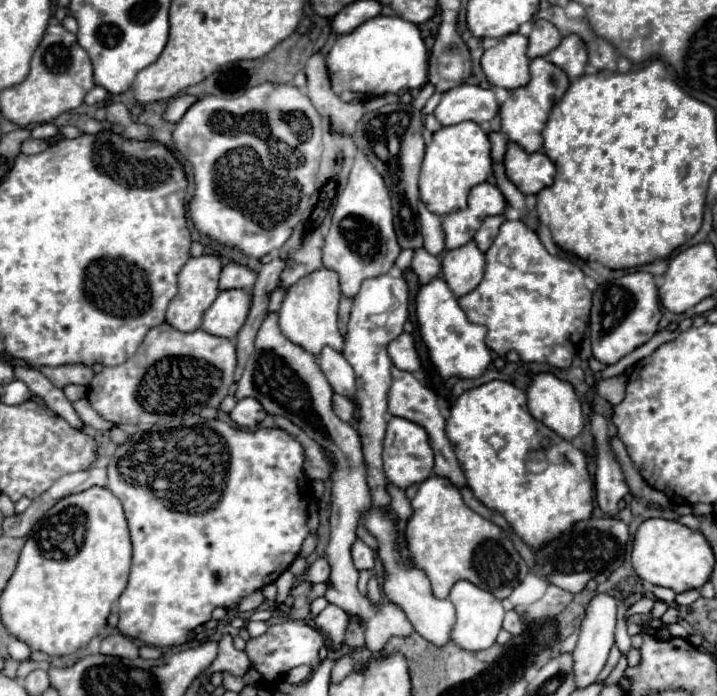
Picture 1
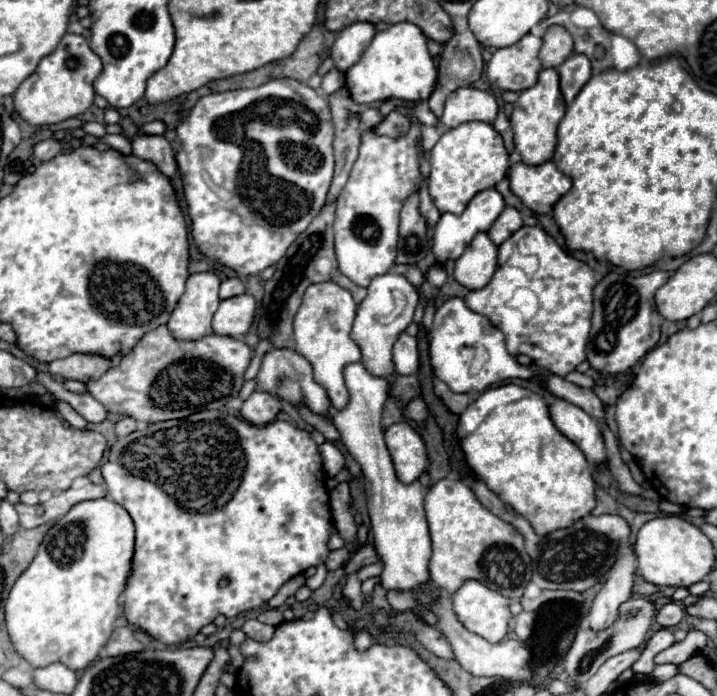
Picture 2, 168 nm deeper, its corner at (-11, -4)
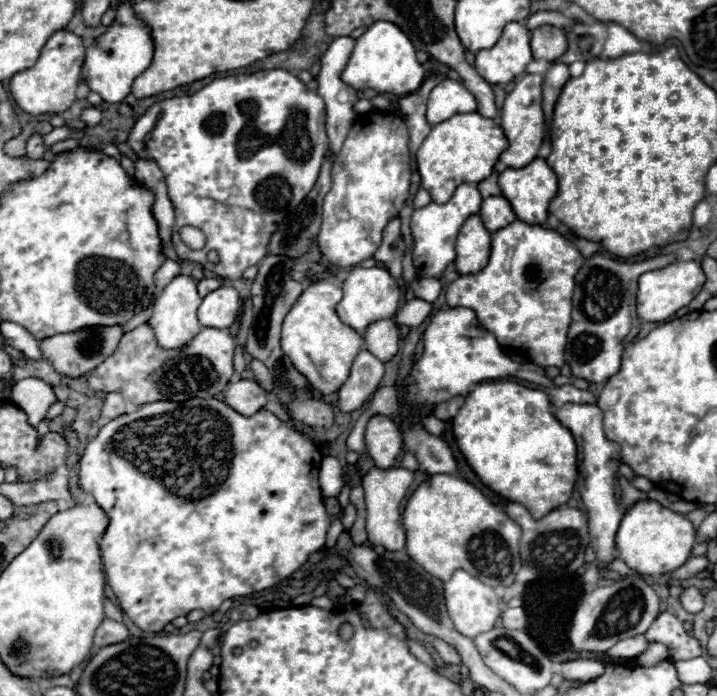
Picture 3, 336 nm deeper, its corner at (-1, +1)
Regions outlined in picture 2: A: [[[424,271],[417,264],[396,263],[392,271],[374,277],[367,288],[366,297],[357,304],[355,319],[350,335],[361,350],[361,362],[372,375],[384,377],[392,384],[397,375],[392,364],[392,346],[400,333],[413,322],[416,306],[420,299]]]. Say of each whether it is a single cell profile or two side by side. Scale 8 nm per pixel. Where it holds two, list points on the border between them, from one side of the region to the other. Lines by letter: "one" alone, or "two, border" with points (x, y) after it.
A: two, border (392, 271), (401, 274), (419, 292)

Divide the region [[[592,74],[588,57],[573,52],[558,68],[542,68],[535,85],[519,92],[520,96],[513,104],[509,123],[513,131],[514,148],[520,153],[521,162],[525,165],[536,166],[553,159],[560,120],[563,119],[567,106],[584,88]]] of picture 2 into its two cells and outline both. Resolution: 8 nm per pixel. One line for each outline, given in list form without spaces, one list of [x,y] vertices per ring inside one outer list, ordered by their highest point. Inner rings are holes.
[[[573,52],[562,65],[558,66],[556,72],[560,76],[560,92],[567,106],[572,103],[576,94],[584,88],[593,74],[588,57],[577,52]]]
[[[556,68],[541,69],[535,85],[519,92],[519,99],[513,106],[509,123],[513,131],[515,150],[520,153],[521,162],[536,166],[553,159],[557,144],[557,130],[567,105],[560,92],[560,76]]]

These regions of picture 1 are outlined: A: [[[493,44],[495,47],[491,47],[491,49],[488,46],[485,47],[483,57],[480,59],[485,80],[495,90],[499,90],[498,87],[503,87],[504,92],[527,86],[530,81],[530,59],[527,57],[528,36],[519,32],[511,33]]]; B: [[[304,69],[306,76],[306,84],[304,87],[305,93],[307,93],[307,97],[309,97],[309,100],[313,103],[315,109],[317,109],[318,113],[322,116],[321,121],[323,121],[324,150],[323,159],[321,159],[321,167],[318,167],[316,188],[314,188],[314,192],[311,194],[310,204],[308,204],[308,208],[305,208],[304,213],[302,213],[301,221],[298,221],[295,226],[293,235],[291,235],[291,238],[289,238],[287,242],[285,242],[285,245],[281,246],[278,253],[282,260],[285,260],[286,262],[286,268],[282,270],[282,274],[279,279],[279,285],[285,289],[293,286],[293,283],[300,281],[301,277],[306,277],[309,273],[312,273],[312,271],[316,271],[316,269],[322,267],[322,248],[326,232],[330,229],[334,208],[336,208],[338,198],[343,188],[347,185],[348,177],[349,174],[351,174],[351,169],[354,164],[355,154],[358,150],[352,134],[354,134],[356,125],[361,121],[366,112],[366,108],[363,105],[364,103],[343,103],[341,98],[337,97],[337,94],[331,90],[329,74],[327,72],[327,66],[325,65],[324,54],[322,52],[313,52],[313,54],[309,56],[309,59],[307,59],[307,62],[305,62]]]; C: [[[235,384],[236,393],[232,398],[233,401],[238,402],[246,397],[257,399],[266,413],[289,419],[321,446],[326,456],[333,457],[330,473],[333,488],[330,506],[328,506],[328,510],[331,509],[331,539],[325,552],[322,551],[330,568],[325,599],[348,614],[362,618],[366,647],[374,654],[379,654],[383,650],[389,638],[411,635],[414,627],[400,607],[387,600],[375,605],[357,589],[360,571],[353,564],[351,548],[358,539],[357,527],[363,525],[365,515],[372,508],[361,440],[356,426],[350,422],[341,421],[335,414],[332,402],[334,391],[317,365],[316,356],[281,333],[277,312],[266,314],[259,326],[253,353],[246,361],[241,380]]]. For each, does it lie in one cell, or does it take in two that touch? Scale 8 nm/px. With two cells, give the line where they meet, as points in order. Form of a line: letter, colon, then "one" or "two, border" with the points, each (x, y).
A: one
B: two, border (322, 116), (329, 121), (330, 126), (335, 131), (351, 134)
C: one

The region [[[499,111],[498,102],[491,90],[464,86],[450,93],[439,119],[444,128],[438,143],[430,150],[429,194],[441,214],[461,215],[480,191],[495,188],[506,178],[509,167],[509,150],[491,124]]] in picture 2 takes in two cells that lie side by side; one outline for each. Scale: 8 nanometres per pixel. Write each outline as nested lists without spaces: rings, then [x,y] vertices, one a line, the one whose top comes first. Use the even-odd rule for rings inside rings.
[[[464,86],[450,93],[439,119],[440,127],[452,129],[468,121],[493,123],[499,111],[498,102],[491,90]]]
[[[468,121],[452,129],[444,129],[427,159],[430,163],[429,194],[438,211],[461,215],[476,193],[495,188],[510,170],[509,152],[491,123]]]

